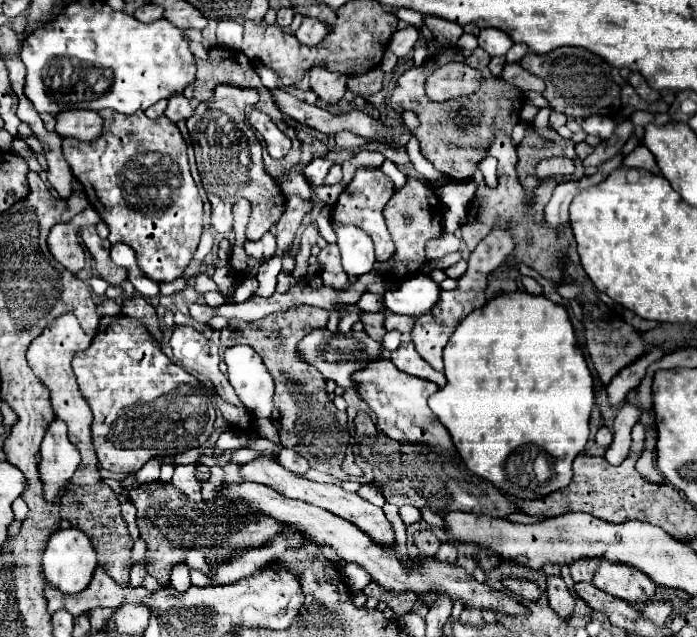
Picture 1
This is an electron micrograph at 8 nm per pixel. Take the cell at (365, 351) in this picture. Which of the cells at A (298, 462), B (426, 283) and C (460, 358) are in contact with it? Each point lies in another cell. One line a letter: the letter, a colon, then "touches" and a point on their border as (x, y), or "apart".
A: apart
B: apart
C: apart

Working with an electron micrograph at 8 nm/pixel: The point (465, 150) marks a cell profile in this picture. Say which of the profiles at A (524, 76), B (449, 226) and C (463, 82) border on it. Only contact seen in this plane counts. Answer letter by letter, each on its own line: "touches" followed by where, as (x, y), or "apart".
A: touches (512, 84)
B: touches (459, 181)
C: touches (449, 98)

